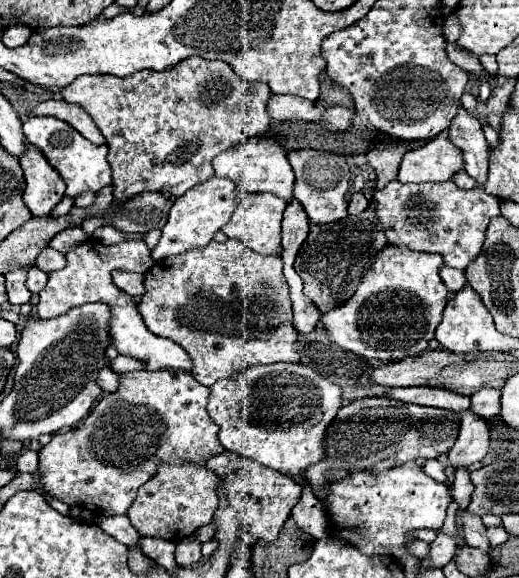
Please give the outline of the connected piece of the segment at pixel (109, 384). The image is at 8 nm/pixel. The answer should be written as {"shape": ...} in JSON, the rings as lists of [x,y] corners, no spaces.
{"shape":[[[105,366],[105,370],[101,370],[99,378],[97,378],[97,384],[105,390],[105,392],[115,392],[119,388],[119,376],[109,368]]]}

